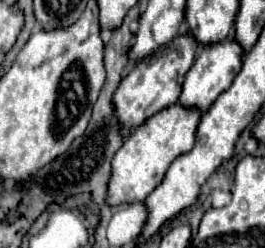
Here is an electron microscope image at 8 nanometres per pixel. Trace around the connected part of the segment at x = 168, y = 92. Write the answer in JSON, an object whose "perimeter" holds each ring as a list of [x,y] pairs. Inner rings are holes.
{"perimeter":[[[184,33],[184,35],[176,37],[170,45],[158,49],[154,55],[150,55],[148,59],[138,63],[128,73],[128,77],[122,79],[120,87],[116,89],[116,93],[112,97],[112,105],[114,105],[122,135],[140,127],[146,119],[150,119],[158,111],[162,111],[178,101],[178,95],[182,91],[182,79],[194,63],[194,53],[196,53],[196,47],[194,47],[194,43],[190,43],[190,35]]]}

